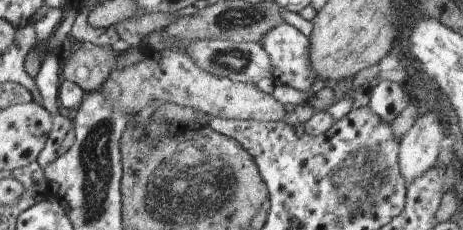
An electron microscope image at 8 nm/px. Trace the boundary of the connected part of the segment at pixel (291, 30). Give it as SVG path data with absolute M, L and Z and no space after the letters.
M282 22L261 43L272 59L275 84L308 92L315 79L319 79L316 69L312 69L311 39L296 27Z

